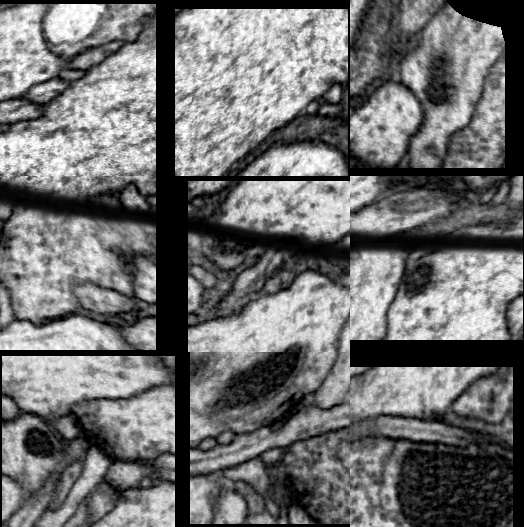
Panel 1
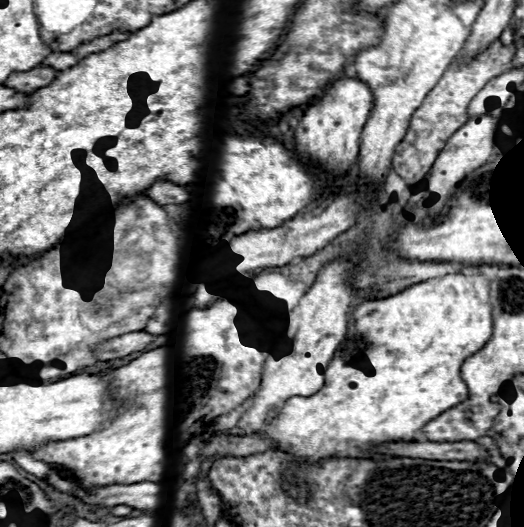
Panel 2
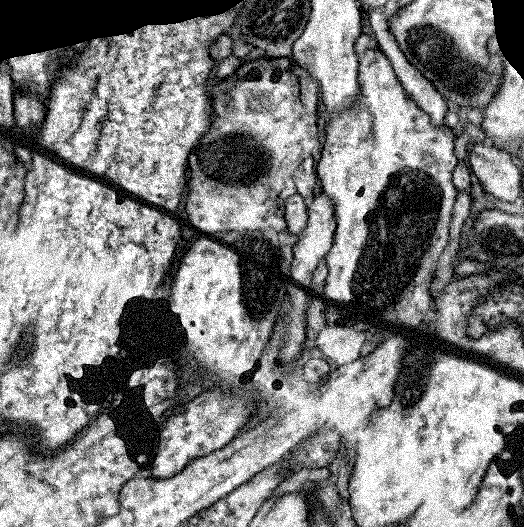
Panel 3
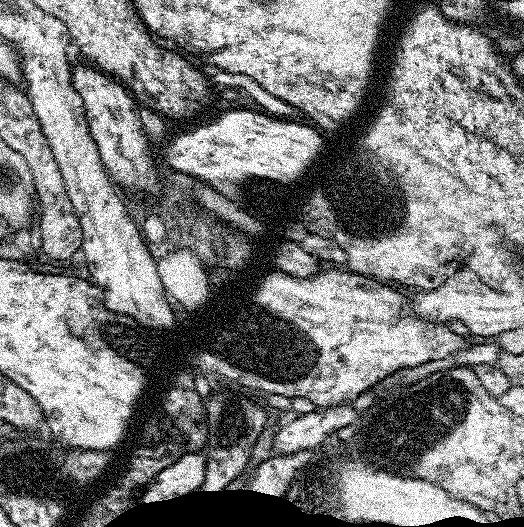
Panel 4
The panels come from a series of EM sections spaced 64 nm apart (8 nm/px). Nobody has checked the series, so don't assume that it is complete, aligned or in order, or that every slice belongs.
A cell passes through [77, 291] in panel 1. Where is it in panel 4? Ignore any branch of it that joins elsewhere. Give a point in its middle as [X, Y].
[321, 247]

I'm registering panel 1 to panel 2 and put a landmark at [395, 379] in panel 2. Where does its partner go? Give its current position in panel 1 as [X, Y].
[445, 318]

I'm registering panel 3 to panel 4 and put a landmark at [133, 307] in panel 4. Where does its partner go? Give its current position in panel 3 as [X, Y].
[381, 381]

